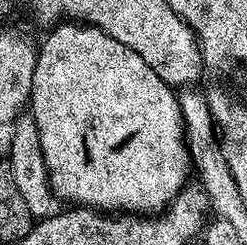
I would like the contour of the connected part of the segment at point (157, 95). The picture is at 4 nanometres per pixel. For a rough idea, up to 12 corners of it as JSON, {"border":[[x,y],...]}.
{"border":[[105,31],[39,45],[60,202],[154,215],[193,166],[179,98]]}

